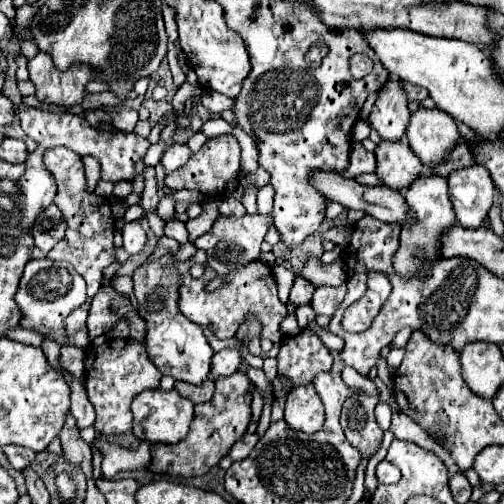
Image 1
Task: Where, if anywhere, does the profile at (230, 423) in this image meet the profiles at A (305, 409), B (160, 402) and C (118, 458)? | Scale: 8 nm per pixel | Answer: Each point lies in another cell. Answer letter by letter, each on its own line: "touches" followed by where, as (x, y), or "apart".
A: apart
B: touches (184, 436)
C: touches (150, 456)

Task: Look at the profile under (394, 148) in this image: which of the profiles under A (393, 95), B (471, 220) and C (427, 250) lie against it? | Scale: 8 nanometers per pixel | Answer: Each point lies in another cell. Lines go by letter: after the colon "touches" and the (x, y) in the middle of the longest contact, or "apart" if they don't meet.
A: touches (393, 140)
B: apart
C: touches (413, 181)

